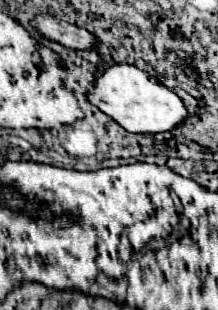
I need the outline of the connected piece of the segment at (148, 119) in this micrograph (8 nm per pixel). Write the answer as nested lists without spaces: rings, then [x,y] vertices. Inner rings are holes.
[[[115,64],[107,68],[99,80],[95,82],[93,92],[87,94],[89,102],[95,104],[101,112],[111,116],[119,126],[123,126],[127,132],[169,132],[177,126],[181,126],[187,120],[187,110],[183,100],[169,90],[167,86],[161,86],[157,78],[151,74],[145,74],[143,70],[129,66],[129,64]]]

